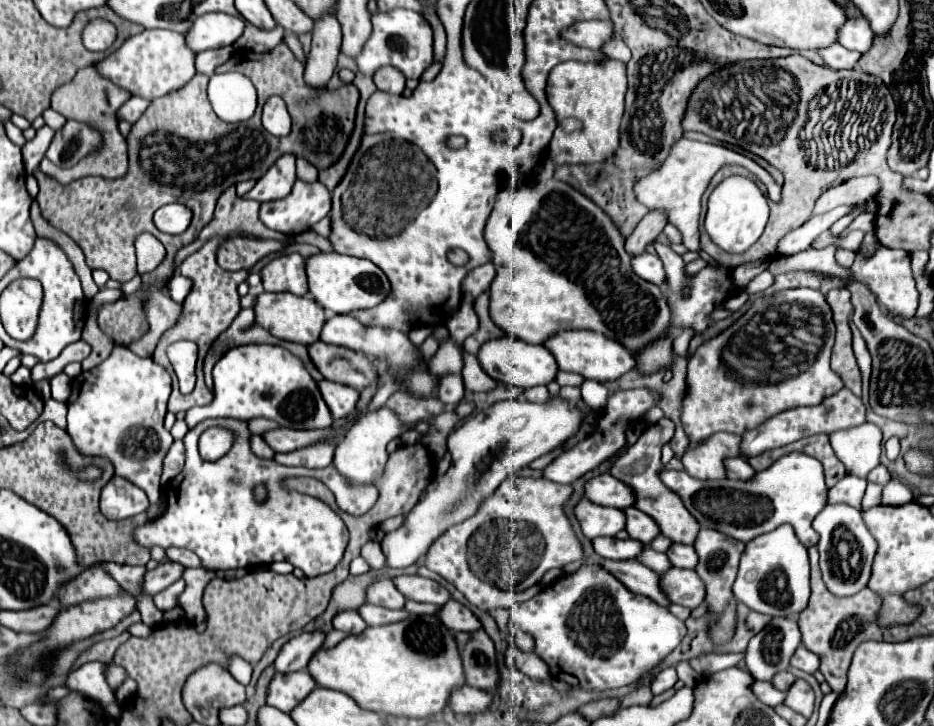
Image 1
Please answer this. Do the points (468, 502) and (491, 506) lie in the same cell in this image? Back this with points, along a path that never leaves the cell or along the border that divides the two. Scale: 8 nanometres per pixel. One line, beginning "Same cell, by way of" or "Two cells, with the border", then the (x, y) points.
Two cells, with the border (443, 533), (450, 529), (452, 525), (457, 525), (472, 517), (478, 510), (480, 503), (487, 496), (495, 493), (496, 489), (509, 476), (514, 474)

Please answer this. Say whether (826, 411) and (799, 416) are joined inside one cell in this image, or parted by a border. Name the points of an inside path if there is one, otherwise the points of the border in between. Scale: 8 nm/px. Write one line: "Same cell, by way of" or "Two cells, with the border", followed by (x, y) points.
Same cell, by way of (813, 416)

